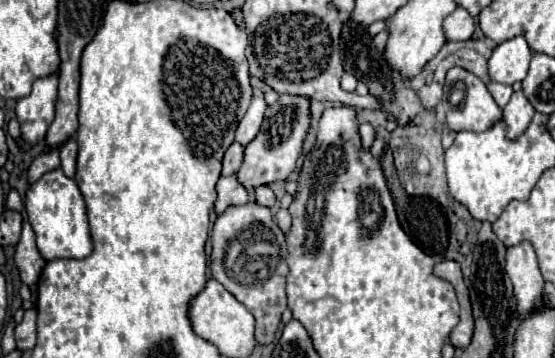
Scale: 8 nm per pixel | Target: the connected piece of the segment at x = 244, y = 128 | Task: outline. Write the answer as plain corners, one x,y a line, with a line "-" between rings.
260,96
260,98
252,98
250,108
248,108
246,116
240,120
238,130
236,130
236,140
238,140
242,146
250,144
250,142
256,138
256,134
258,134
258,130
260,130
260,124
262,124
262,120
264,120
264,110
266,110
264,98
262,98
262,96

